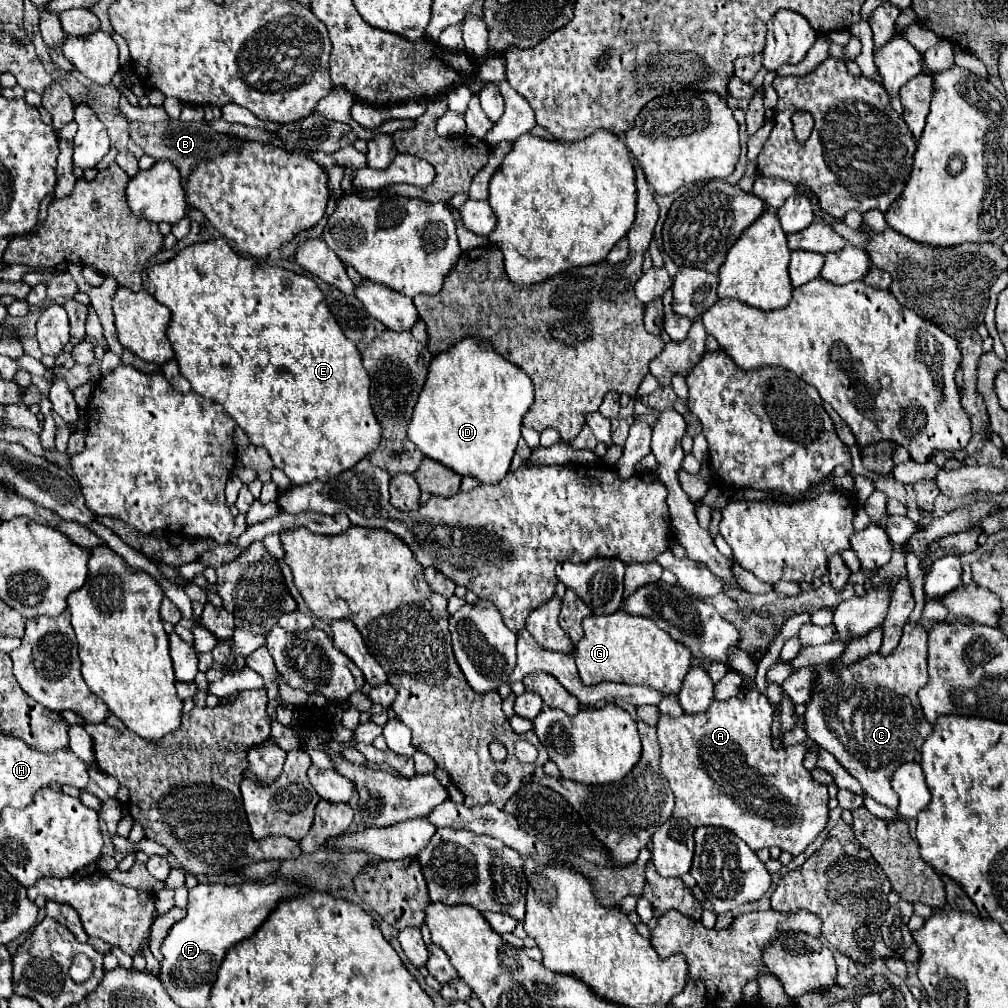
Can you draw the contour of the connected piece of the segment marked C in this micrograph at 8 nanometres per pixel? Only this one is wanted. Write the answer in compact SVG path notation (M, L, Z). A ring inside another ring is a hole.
M907 622L903 628L903 638L899 648L883 658L879 654L867 656L865 660L851 664L849 668L837 668L837 672L827 672L827 664L817 666L821 676L817 680L817 692L813 692L807 704L805 722L807 736L813 738L823 750L831 752L845 770L849 770L863 786L863 790L879 804L897 810L897 794L891 788L891 776L903 762L911 762L923 740L929 736L933 726L925 720L921 704L917 700L919 688L927 684L927 632L919 624Z

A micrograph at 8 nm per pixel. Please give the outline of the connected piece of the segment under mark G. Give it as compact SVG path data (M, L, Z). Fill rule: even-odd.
M619 610L609 616L589 616L583 620L583 632L585 636L577 642L577 670L581 680L589 684L599 684L599 682L621 682L621 684L637 684L637 686L649 686L653 690L665 692L665 694L679 694L681 682L685 674L691 668L691 652L685 650L685 646L677 640L673 640L667 632L657 628L653 620L643 618L643 616L629 616L627 612Z

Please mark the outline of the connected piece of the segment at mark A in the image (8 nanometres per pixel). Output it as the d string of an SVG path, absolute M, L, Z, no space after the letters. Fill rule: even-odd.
M741 688L739 694L729 700L713 700L709 710L699 714L681 714L679 718L661 714L657 722L657 738L661 748L659 768L675 794L675 808L671 816L677 820L687 820L693 828L727 828L755 852L777 846L793 856L801 854L827 824L829 794L827 786L817 782L803 766L807 748L803 744L773 748L771 726L771 702L763 694L747 688Z

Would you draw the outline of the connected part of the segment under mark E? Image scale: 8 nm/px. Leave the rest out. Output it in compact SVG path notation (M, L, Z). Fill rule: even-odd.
M219 238L219 240L209 240L209 242L187 246L173 260L169 260L165 264L151 266L149 268L149 282L153 286L153 296L163 306L167 306L173 314L167 334L169 334L169 342L175 350L175 360L181 368L181 374L189 380L191 390L197 392L199 396L207 398L207 400L221 404L227 410L227 414L243 428L243 432L249 436L251 444L263 446L269 452L275 468L283 470L295 486L309 484L315 478L321 482L327 482L327 480L339 476L341 472L353 468L357 462L367 458L379 446L383 428L381 428L381 422L377 420L377 416L371 408L371 378L369 378L367 370L363 368L361 354L359 354L357 346L345 338L343 330L333 320L333 316L327 308L323 292L319 290L319 286L311 278L295 274L295 272L279 268L279 266L257 262L253 258L243 258L243 256L235 254L223 238Z

